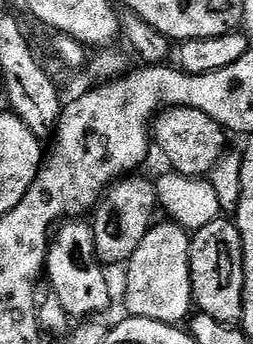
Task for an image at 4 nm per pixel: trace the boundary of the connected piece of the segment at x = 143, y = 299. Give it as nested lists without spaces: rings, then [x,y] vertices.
[[[155,222],[144,237],[144,241],[140,241],[140,249],[136,249],[134,256],[128,260],[130,272],[126,275],[126,307],[130,310],[127,312],[136,319],[182,325],[191,318],[192,308],[195,306],[192,273],[190,272],[190,241],[192,235],[179,223],[165,222]]]

